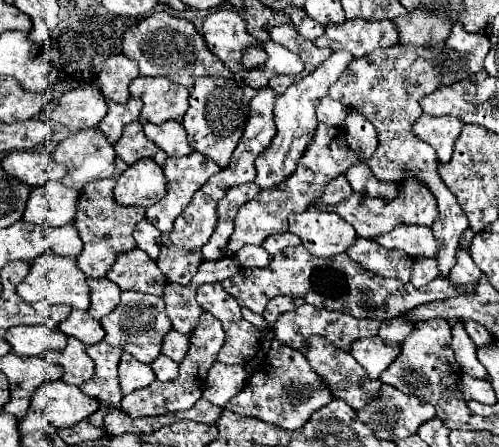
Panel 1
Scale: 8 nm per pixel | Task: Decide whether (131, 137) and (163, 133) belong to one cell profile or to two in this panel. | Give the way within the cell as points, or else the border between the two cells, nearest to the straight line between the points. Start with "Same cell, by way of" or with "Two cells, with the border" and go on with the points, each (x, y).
Two cells, with the border (143, 125), (144, 134), (146, 134), (146, 136), (150, 140), (152, 140), (152, 142), (155, 142), (169, 157)

